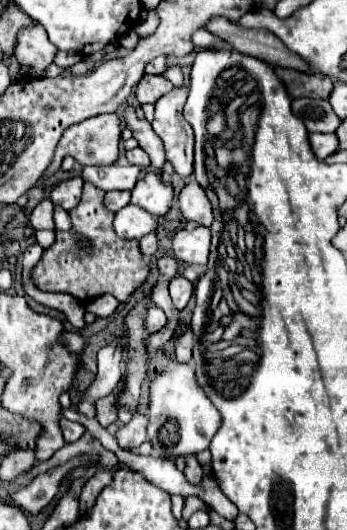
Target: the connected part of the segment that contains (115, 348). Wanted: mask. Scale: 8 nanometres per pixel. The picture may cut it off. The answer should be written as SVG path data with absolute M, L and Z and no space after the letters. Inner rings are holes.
M110 342L98 352L98 374L92 386L86 390L82 396L80 404L76 406L78 412L86 414L88 418L94 418L94 402L102 396L108 396L114 386L118 384L122 376L122 352L124 352L124 342Z

